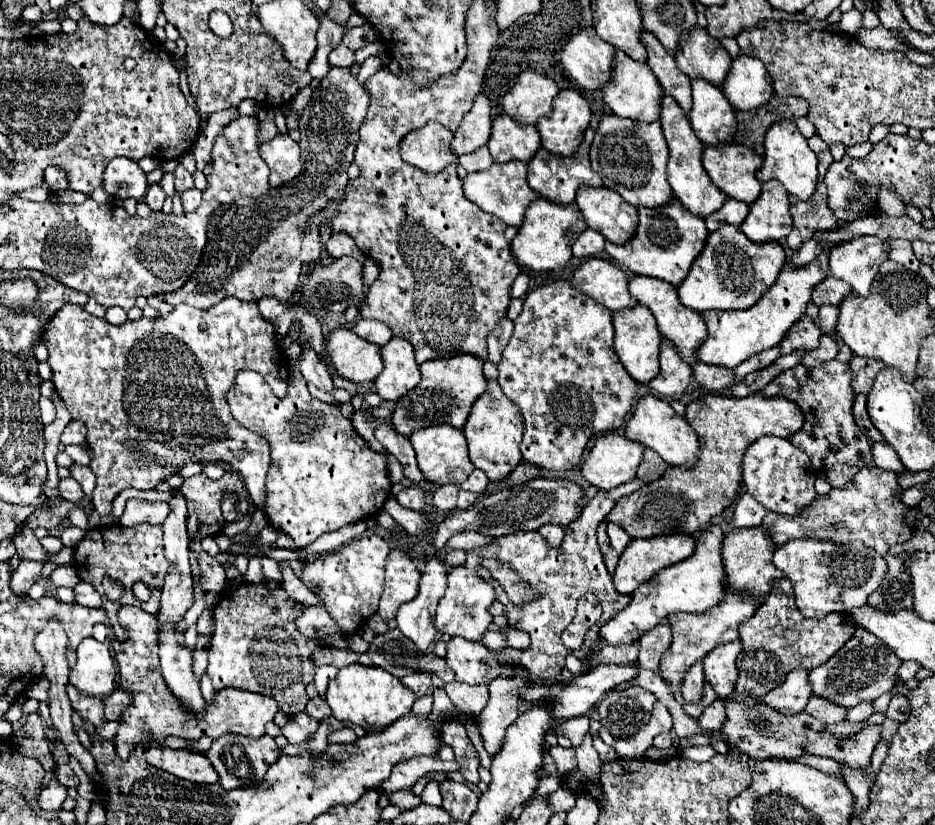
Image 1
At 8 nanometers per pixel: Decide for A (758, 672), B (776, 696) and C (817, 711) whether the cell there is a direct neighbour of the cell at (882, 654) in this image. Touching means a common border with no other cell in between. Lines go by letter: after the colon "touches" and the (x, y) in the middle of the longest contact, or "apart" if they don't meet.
A: touches (835, 652)
B: touches (810, 683)
C: touches (830, 701)

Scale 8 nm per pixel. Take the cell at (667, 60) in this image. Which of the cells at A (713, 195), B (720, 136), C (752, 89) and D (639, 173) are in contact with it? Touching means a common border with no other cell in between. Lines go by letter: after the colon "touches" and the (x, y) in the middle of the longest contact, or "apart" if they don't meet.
A: touches (677, 102)
B: touches (691, 95)
C: apart
D: apart

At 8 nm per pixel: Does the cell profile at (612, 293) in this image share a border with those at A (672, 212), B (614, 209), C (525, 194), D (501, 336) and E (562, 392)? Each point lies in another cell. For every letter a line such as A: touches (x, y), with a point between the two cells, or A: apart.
A: touches (619, 266)
B: apart
C: apart
D: apart
E: touches (589, 296)

